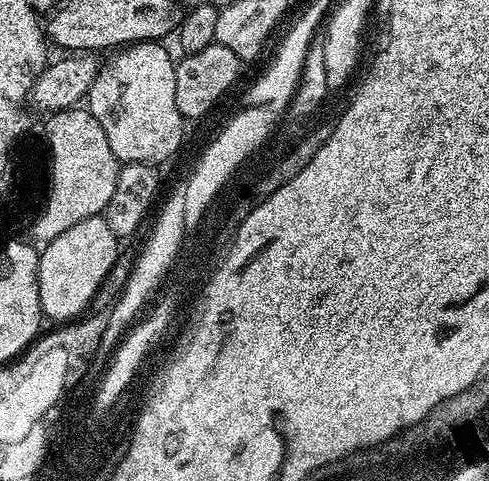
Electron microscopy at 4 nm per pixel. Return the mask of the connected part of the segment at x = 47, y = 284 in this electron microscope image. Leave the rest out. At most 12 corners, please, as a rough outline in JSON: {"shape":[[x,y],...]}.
{"shape":[[104,215],[44,245],[42,313],[78,319],[117,260]]}

